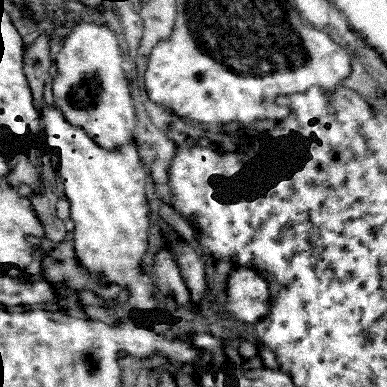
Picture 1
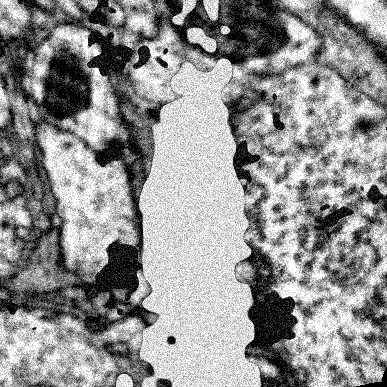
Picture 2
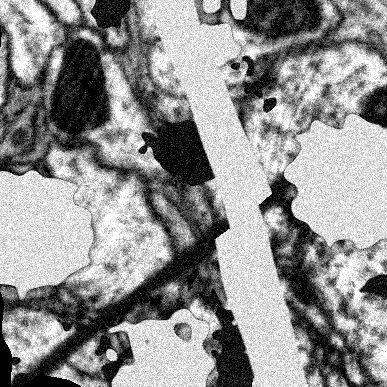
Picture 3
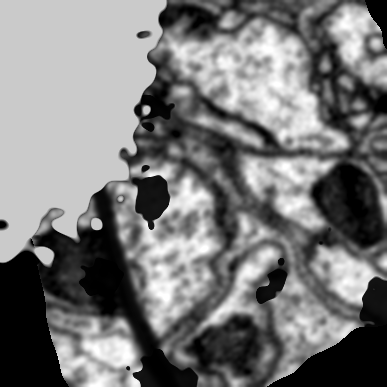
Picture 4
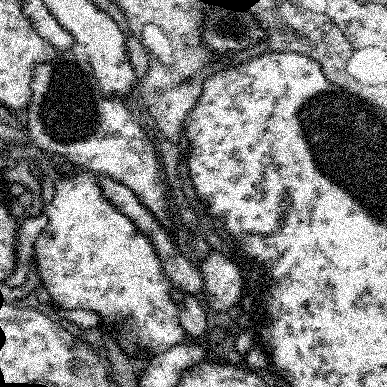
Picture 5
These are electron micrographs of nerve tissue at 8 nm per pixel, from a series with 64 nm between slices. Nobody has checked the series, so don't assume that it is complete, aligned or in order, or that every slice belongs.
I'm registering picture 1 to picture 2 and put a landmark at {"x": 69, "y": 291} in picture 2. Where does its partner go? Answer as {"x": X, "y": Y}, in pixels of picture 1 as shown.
{"x": 76, "y": 296}

